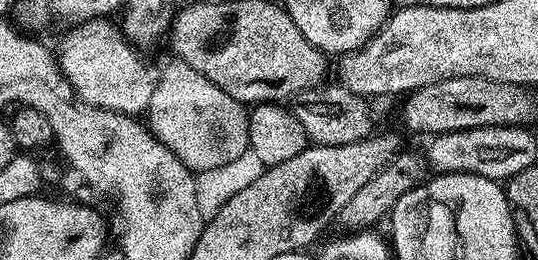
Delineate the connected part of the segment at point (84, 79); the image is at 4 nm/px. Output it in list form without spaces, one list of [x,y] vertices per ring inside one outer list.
[[[95,17],[87,20],[64,37],[66,39],[57,55],[58,63],[79,99],[98,109],[128,115],[146,112],[148,103],[143,101],[143,81],[155,86],[157,71],[141,59],[142,54],[123,37],[120,26],[112,18]]]

